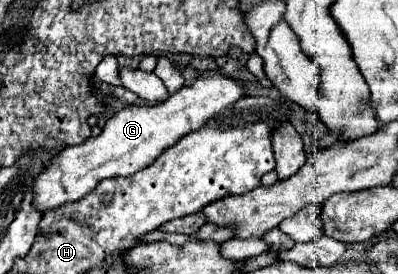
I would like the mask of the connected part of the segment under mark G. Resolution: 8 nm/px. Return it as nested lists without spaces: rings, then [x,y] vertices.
[[[204,71],[194,79],[194,83],[184,85],[166,101],[156,105],[128,105],[118,111],[98,137],[88,137],[80,145],[72,145],[62,149],[50,163],[34,177],[32,193],[34,193],[34,209],[46,213],[50,209],[58,209],[68,201],[78,201],[86,193],[90,193],[102,179],[108,177],[130,177],[152,165],[168,147],[176,145],[184,135],[204,127],[210,119],[214,119],[224,109],[232,107],[236,101],[248,95],[248,87],[238,79],[220,73],[220,71]]]

